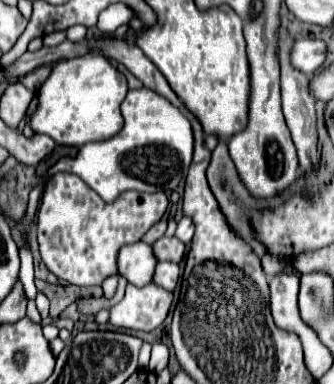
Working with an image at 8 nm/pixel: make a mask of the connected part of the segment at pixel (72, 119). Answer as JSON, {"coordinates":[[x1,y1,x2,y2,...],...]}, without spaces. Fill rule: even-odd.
{"coordinates":[[101,54,59,60,51,76,37,90,37,108,29,116,31,130,51,136,63,146,83,146,85,142,107,140,121,130,119,104,127,94,127,80]]}

